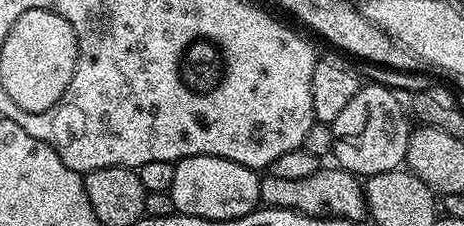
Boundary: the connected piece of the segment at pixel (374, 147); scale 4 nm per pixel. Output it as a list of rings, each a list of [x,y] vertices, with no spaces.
[[[366,83],[351,98],[348,106],[335,118],[333,129],[333,150],[331,153],[336,167],[353,173],[358,178],[398,171],[405,164],[405,155],[411,135],[410,117],[401,105],[398,93],[381,84]]]

